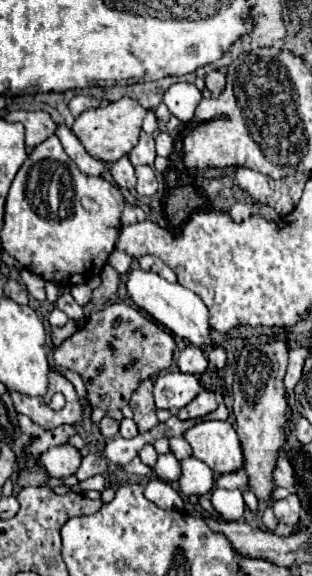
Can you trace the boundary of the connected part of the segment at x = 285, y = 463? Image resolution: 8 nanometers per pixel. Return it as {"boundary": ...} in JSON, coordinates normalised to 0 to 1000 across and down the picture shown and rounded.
{"boundary":[[[894,792],[894,795],[888,795],[869,833],[875,833],[881,844],[907,844],[907,847],[920,847],[920,851],[939,851],[939,844],[946,844],[939,813],[933,813],[933,806],[926,806],[926,799],[920,799],[913,792]]]}

